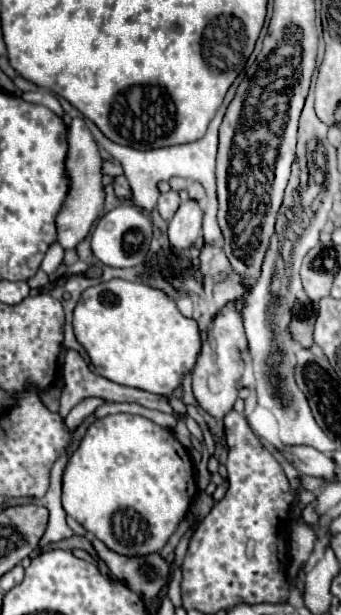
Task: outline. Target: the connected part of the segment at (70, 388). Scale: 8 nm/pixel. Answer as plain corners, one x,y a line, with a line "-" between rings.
71,349
67,351
67,355
65,355
65,365
63,365
63,377
65,377
65,389
63,389
63,395
61,395
61,409
59,409
59,415
61,415
63,419
69,415
69,411
71,411
81,399
85,399
85,397
101,397
101,399
105,399
105,401
139,403
139,405
143,405
143,407
147,407
147,409
157,409
157,411
161,411
161,413
169,413
169,415
185,421
185,415
177,415
177,413
173,411
173,407
171,407
171,403
169,403
167,397
155,395
155,393
149,393
149,391
143,391
143,389
133,389
133,387
117,385
117,383
113,383
113,381
109,381
109,379
105,379
105,377
101,377
101,375
95,375
95,373
87,367
85,359
83,359
77,351
71,351

